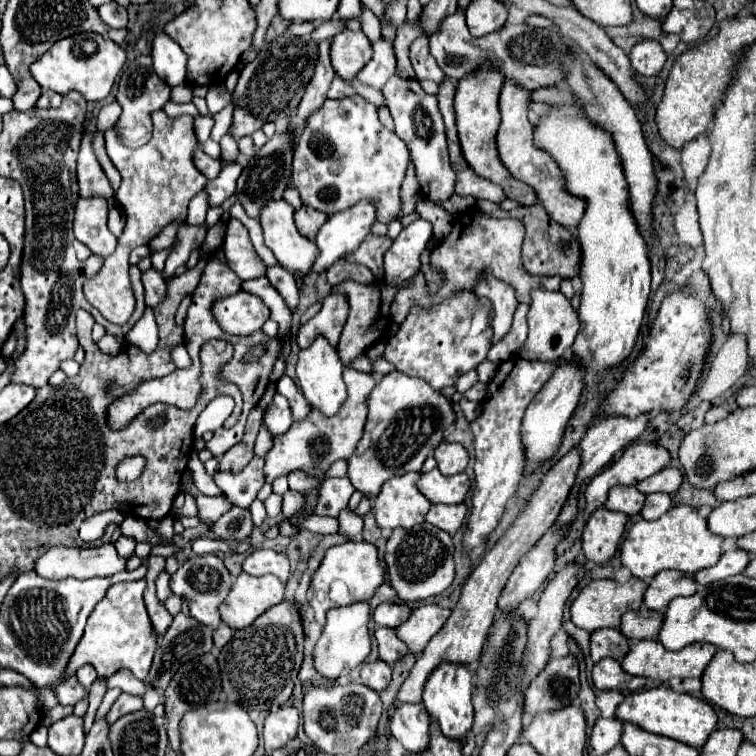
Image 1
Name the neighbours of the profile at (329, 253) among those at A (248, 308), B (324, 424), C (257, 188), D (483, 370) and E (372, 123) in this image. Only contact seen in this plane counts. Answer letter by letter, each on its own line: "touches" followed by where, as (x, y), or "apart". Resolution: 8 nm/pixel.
A: apart
B: apart
C: apart
D: apart
E: touches (356, 203)

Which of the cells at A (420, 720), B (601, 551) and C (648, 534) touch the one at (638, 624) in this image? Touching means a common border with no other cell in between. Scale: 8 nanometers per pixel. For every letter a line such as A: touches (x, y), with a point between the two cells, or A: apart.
A: apart
B: apart
C: apart

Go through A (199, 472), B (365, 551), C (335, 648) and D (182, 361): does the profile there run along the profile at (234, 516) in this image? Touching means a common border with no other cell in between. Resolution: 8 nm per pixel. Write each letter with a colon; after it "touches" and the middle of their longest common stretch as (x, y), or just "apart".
A: apart
B: apart
C: apart
D: apart

